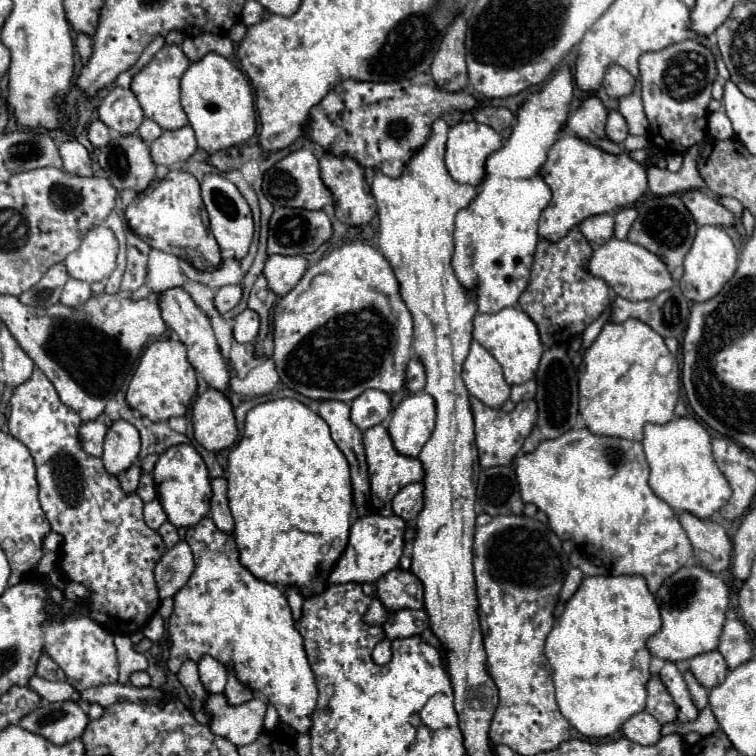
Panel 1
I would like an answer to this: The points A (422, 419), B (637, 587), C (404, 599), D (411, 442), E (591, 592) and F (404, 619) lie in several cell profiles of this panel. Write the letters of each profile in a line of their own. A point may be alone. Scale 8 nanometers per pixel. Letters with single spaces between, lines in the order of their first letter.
A D
B E
C
F

